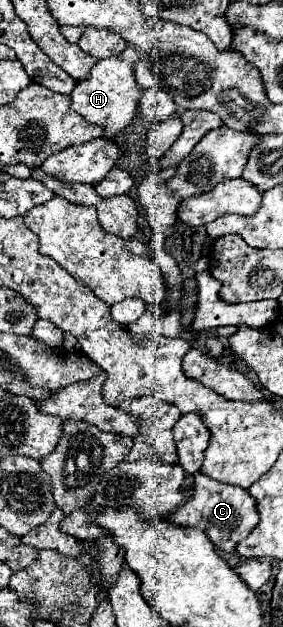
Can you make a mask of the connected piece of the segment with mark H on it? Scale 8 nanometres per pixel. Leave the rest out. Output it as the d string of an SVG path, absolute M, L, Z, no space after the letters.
M129 46L115 56L109 56L105 60L97 60L95 66L89 70L89 76L81 82L77 82L77 86L71 92L71 108L75 112L79 112L87 124L95 124L103 128L103 136L105 140L113 140L119 132L123 132L131 120L137 116L137 106L139 106L139 98L143 96L143 88L135 82L135 64L139 62L137 54L139 50Z

